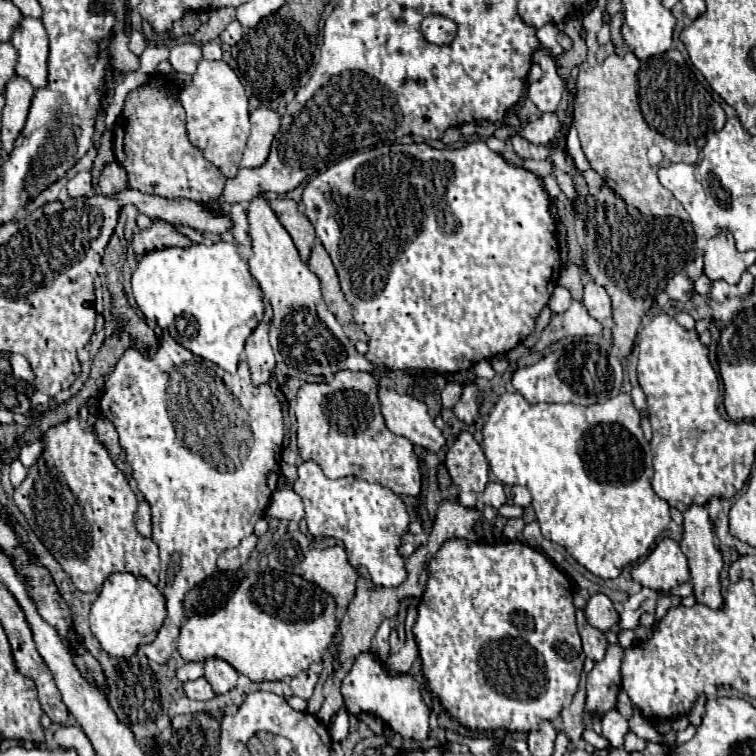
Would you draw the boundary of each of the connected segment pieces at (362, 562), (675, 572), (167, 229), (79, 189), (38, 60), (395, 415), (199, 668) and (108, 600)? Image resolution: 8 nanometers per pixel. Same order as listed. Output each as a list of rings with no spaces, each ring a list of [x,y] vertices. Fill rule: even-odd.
[[[305,460],[297,466],[293,490],[305,504],[305,520],[311,536],[317,540],[341,540],[349,564],[355,570],[365,568],[373,588],[397,588],[407,580],[405,556],[401,556],[399,546],[403,534],[409,532],[409,512],[399,494],[377,482],[371,484],[355,476],[331,480],[313,460]]]
[[[665,538],[641,564],[631,570],[631,576],[637,584],[649,590],[671,592],[689,580],[689,566],[679,544]]]
[[[157,218],[151,220],[151,226],[149,228],[139,230],[139,233],[133,236],[131,242],[131,246],[137,256],[141,252],[147,252],[149,248],[165,248],[165,246],[181,246],[181,248],[187,248],[191,244],[193,242],[185,234],[177,232],[177,228],[171,222],[157,220]]]
[[[79,172],[75,178],[71,178],[67,182],[67,190],[71,198],[79,198],[79,196],[93,196],[95,190],[91,186],[91,174],[89,172]]]
[[[23,18],[13,30],[11,44],[15,46],[19,58],[15,72],[27,78],[35,88],[45,86],[45,64],[49,54],[49,42],[39,18]]]
[[[379,386],[377,396],[381,402],[385,426],[393,434],[405,436],[413,444],[439,452],[439,448],[445,444],[445,438],[441,430],[433,424],[433,418],[427,414],[427,406],[423,402],[407,394],[389,390],[387,386]]]
[[[189,662],[189,664],[183,664],[179,670],[177,670],[177,680],[181,680],[181,682],[187,682],[187,680],[197,680],[197,678],[201,678],[203,676],[203,664],[193,664],[193,662]]]
[[[115,572],[105,580],[99,598],[91,606],[89,622],[91,632],[101,642],[105,652],[109,652],[111,656],[129,658],[137,652],[141,644],[149,644],[155,640],[165,616],[167,616],[165,596],[155,584],[151,584],[143,576],[133,576],[129,572]]]

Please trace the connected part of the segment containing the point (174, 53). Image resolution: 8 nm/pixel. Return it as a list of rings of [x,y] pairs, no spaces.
[[[177,44],[171,48],[169,54],[169,62],[175,68],[175,72],[183,72],[183,74],[193,74],[201,58],[203,52],[199,44]]]

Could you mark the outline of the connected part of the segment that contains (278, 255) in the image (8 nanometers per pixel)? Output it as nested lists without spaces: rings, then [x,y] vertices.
[[[257,196],[249,202],[247,220],[253,250],[249,258],[249,272],[259,282],[263,296],[271,302],[273,326],[277,328],[283,362],[295,370],[315,376],[327,376],[339,370],[361,370],[377,374],[375,364],[367,362],[367,358],[355,350],[351,340],[343,334],[335,314],[327,310],[319,290],[317,274],[313,274],[307,262],[301,260],[289,232],[277,220],[265,196]]]

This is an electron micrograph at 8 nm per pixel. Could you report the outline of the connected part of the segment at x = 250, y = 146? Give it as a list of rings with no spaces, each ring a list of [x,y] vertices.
[[[257,108],[251,112],[251,136],[241,160],[241,166],[245,168],[257,168],[261,166],[269,156],[269,146],[279,132],[281,116],[271,108]]]

